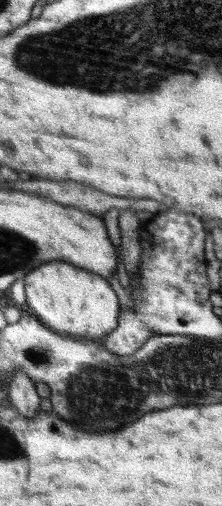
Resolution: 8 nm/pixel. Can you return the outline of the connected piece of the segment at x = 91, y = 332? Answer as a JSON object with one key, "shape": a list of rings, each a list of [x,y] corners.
{"shape":[[[63,261],[46,262],[30,270],[22,280],[26,292],[26,312],[35,315],[51,330],[62,335],[69,335],[76,339],[91,339],[102,341],[106,334],[118,327],[118,316],[121,310],[117,294],[112,290],[110,282],[89,272],[76,267],[73,263]]]}

